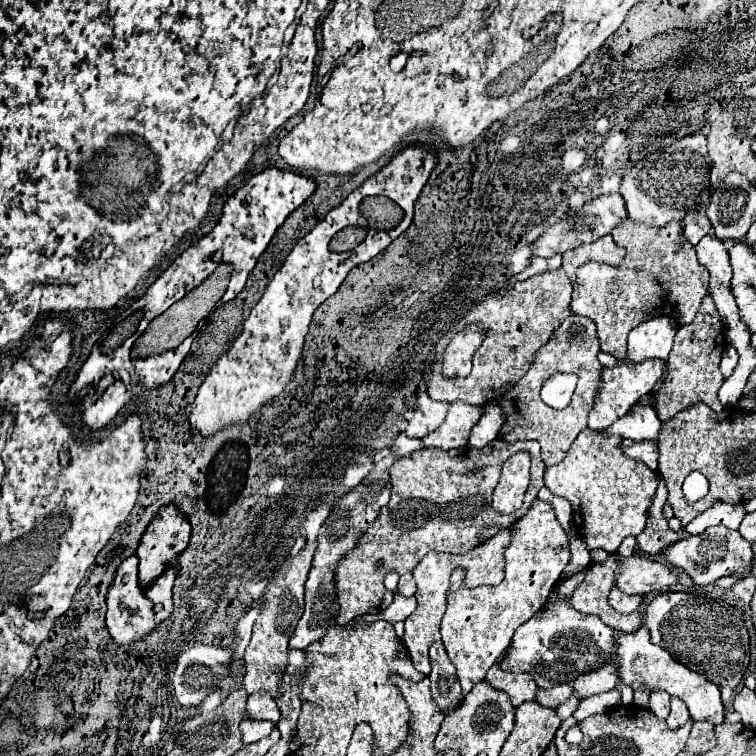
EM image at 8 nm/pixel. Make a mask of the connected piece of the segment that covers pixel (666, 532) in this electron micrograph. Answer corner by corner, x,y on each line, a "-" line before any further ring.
656,470
656,476
658,476
658,488
656,488
652,506
648,510
648,522
646,522
646,528
642,530
642,534
636,536
640,550
646,554
658,554
658,552
662,552
662,548
670,546
674,540
680,538
680,532
670,530
668,522
662,516
662,508
668,498
668,488
658,470

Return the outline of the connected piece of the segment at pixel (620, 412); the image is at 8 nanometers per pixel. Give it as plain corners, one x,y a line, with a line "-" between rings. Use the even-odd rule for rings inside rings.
654,358
654,360
646,360
642,364
628,364
628,362
618,362
614,368
606,368
606,372
602,372
602,392
598,396
598,400
594,402
594,408
590,410
588,416
588,428
592,430
602,430
608,428
610,424
614,424
618,418
622,418
644,394
652,392
652,388
656,386
656,382
662,380
662,376
668,372
668,364
666,360

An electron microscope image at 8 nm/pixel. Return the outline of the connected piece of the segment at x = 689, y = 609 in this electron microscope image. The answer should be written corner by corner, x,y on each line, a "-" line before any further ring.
662,592
648,604
642,626
650,630
654,644
666,648
678,662
704,674
718,686
736,688
748,668
750,648
744,620
724,600
714,600
704,594

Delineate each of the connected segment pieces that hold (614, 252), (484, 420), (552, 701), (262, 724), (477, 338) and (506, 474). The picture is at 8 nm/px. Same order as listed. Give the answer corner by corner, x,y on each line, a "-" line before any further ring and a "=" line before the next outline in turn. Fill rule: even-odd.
602,236
598,238
596,242
590,242
590,244
584,244
584,246
578,246
574,250
568,250
564,254
564,264
562,268
566,270
568,278
576,284
576,270
586,264
586,262
604,262
604,264
610,264
610,266
616,266
620,268
622,260
624,260
624,254
626,250
620,248
612,236
=
488,404
486,414
482,414
478,424
470,432
468,446
470,448
484,448
486,444
490,444
496,438
500,426
502,426
502,412
498,412
496,404
=
558,684
550,690
538,690
536,702
542,706
548,706
548,708
556,708
556,706
564,704
572,694
574,694
574,688
570,684
=
242,720
242,724
240,724
244,744
250,744
254,740
260,740
260,738
268,736
274,728
276,728
276,724
268,722
268,720
=
468,326
458,332
444,354
444,376
466,376
472,370
472,354
484,340
484,330
480,326
=
518,452
502,468
502,478
492,496
492,508
500,514
512,514
514,508
520,508
524,492
530,482
530,456
527,452

